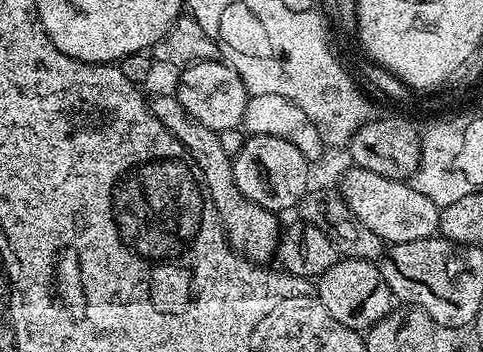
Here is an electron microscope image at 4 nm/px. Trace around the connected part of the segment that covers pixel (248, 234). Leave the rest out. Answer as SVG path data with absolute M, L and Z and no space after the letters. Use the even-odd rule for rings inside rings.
M174 94L150 97L149 107L153 118L157 118L157 122L161 122L161 126L165 126L165 130L169 130L169 134L175 136L181 146L187 148L193 162L197 162L203 175L203 185L211 194L211 201L219 212L219 221L223 224L223 231L226 232L231 247L240 256L246 256L248 260L253 260L260 266L266 265L270 261L267 259L276 255L279 246L280 217L257 206L257 202L249 202L249 198L245 198L245 194L237 190L231 165L233 157L227 153L225 146L221 146L219 133L209 130L209 126L201 126L201 122L191 117L189 110L181 106L178 96Z

